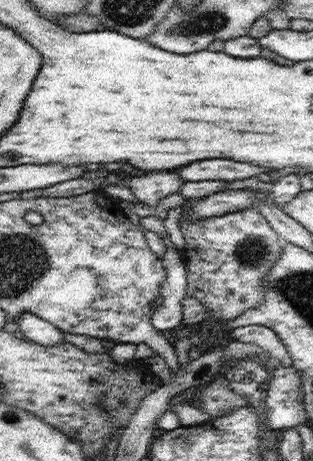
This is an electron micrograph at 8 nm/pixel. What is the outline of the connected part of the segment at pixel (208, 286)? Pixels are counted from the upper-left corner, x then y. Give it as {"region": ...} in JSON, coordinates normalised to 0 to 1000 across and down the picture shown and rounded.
{"region":[[[824,453],[754,456],[696,473],[668,471],[633,475],[620,484],[588,484],[578,501],[591,518],[581,555],[594,570],[597,640],[636,649],[652,659],[665,690],[722,701],[840,657],[847,597],[866,590],[869,577],[895,562],[914,523],[872,499]]]}

